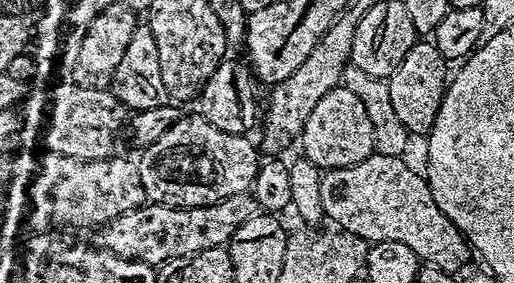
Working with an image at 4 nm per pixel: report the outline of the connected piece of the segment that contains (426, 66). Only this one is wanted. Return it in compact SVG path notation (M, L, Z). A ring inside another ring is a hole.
M418 40L415 41L413 48L408 52L408 56L404 58L397 72L388 79L396 120L400 120L400 124L404 124L407 134L426 136L434 127L434 121L440 112L440 104L446 101L448 85L446 70L448 70L448 63L444 60L444 56L440 56L433 41Z

